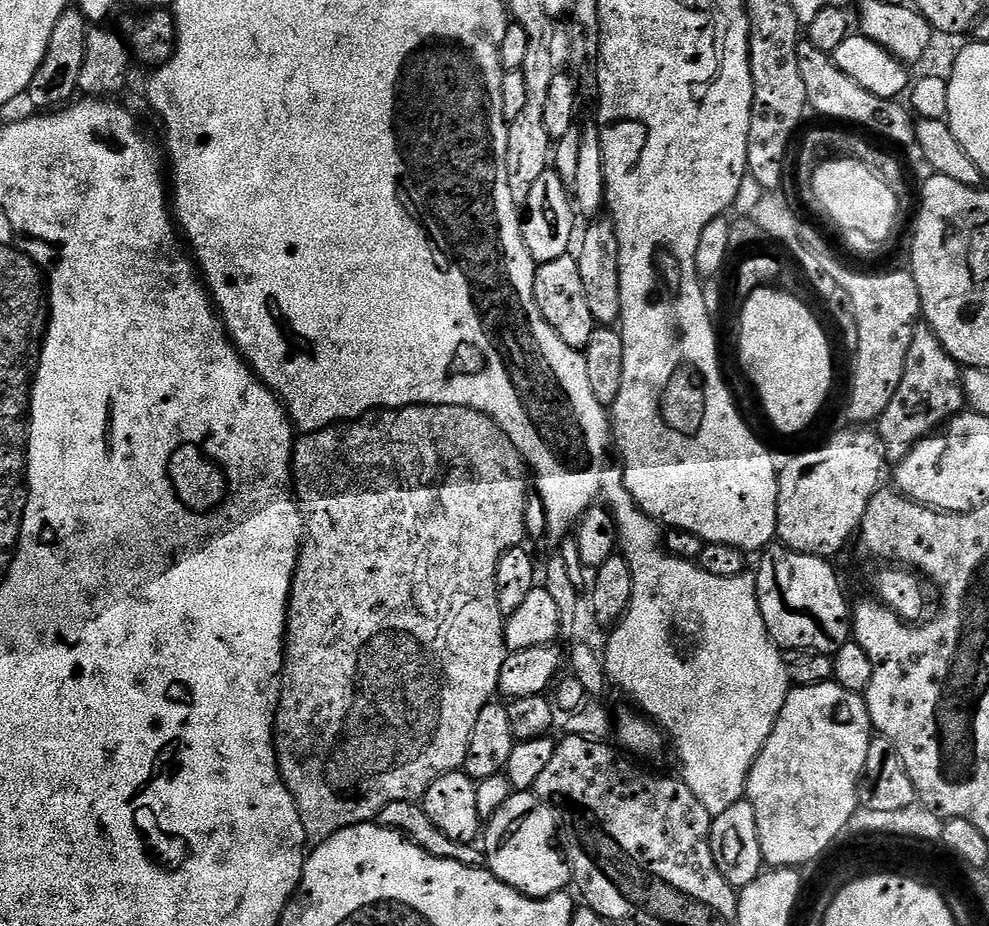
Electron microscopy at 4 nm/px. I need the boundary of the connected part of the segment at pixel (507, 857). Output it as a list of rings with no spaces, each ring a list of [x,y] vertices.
[[[513,792],[506,802],[487,821],[482,832],[482,851],[489,872],[506,882],[524,896],[543,898],[555,892],[565,891],[572,884],[572,866],[562,851],[562,844],[556,841],[556,816],[553,805],[545,804],[532,792]]]

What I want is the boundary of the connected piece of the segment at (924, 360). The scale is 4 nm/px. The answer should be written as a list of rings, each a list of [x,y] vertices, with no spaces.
[[[916,327],[910,350],[906,350],[902,382],[898,382],[890,406],[886,406],[878,421],[878,435],[884,443],[885,457],[892,462],[904,460],[918,441],[932,435],[952,417],[961,415],[965,404],[961,365],[945,350],[942,342],[938,342],[931,328]]]

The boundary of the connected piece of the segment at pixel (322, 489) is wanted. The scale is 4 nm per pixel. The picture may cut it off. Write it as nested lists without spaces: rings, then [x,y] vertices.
[[[437,404],[373,410],[359,420],[346,420],[317,432],[305,432],[292,445],[292,475],[294,495],[302,505],[310,535],[300,549],[288,599],[284,673],[280,675],[274,743],[280,776],[298,806],[308,844],[315,846],[326,842],[326,838],[338,830],[375,821],[390,802],[419,801],[439,776],[463,769],[474,722],[482,706],[493,703],[500,687],[502,662],[506,655],[506,618],[498,610],[496,571],[506,550],[525,543],[524,510],[530,495],[530,476],[514,442],[506,438],[489,416],[473,408]]]

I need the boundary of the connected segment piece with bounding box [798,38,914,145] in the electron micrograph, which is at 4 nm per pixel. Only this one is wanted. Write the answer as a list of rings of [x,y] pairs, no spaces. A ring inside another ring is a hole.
[[[807,38],[801,39],[798,46],[798,67],[802,83],[806,86],[808,107],[820,116],[829,116],[832,120],[845,120],[848,124],[857,124],[865,133],[877,132],[888,140],[897,140],[900,144],[912,144],[914,140],[914,120],[909,109],[900,105],[899,99],[887,100],[878,98],[878,94],[870,94],[870,90],[862,90],[849,75],[842,74],[832,61],[831,55],[818,46],[814,46]]]

